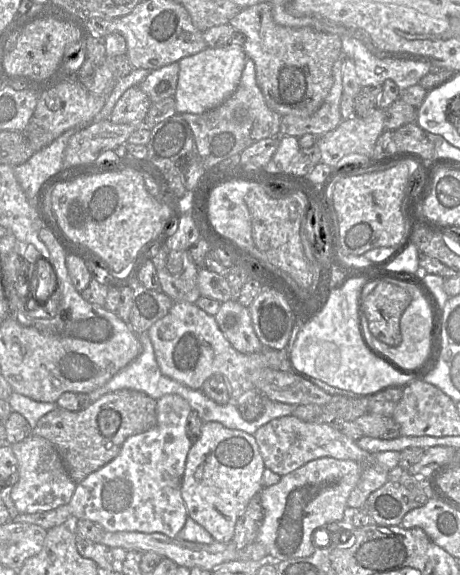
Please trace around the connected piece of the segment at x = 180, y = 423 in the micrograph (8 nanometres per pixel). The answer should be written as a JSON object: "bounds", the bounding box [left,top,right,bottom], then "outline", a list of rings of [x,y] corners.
{"bounds":[69,394,193,538],"outline":[[[167,394],[159,398],[156,425],[143,433],[127,438],[119,454],[112,461],[77,484],[69,502],[71,522],[87,519],[100,524],[105,531],[109,532],[163,533],[168,537],[176,538],[188,517],[181,496],[181,486],[187,455],[193,444],[187,435],[187,424],[191,411],[190,404],[177,394]]]}

